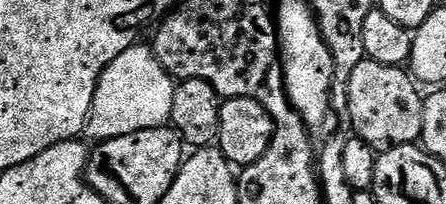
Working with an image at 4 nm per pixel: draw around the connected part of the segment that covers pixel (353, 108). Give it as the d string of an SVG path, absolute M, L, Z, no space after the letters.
M371 60L360 62L348 85L348 114L356 129L353 130L355 137L366 140L366 144L377 152L419 143L424 116L424 98L419 88L407 69Z

